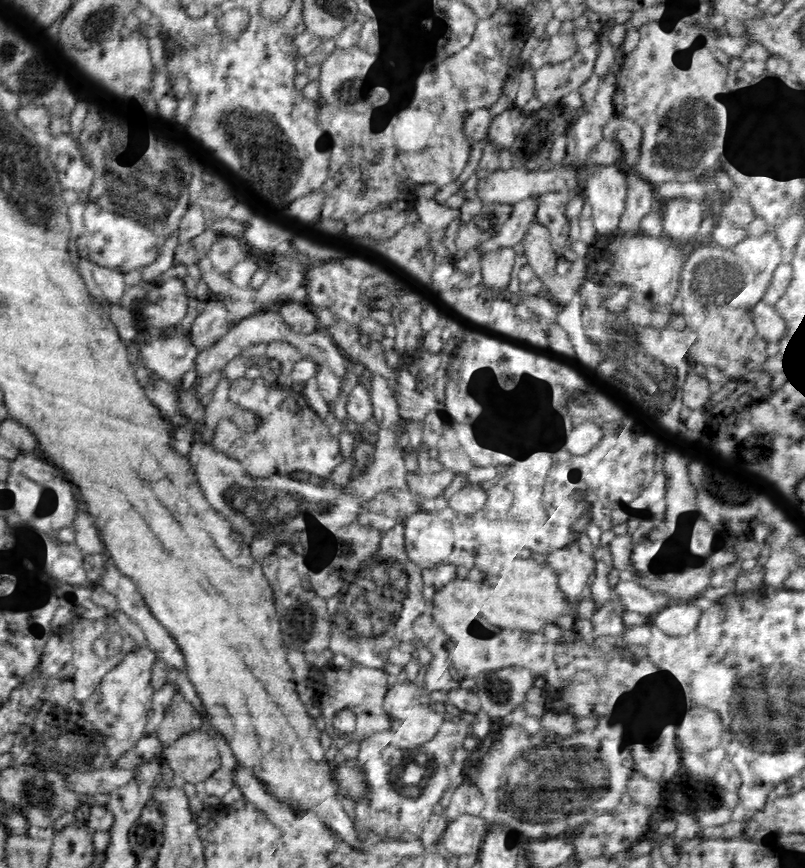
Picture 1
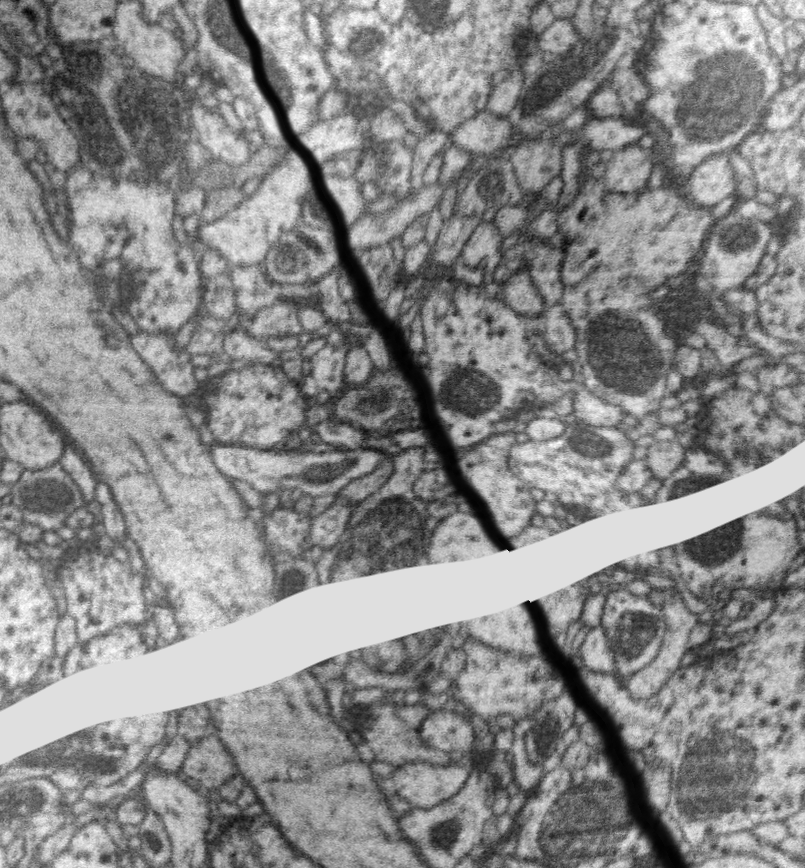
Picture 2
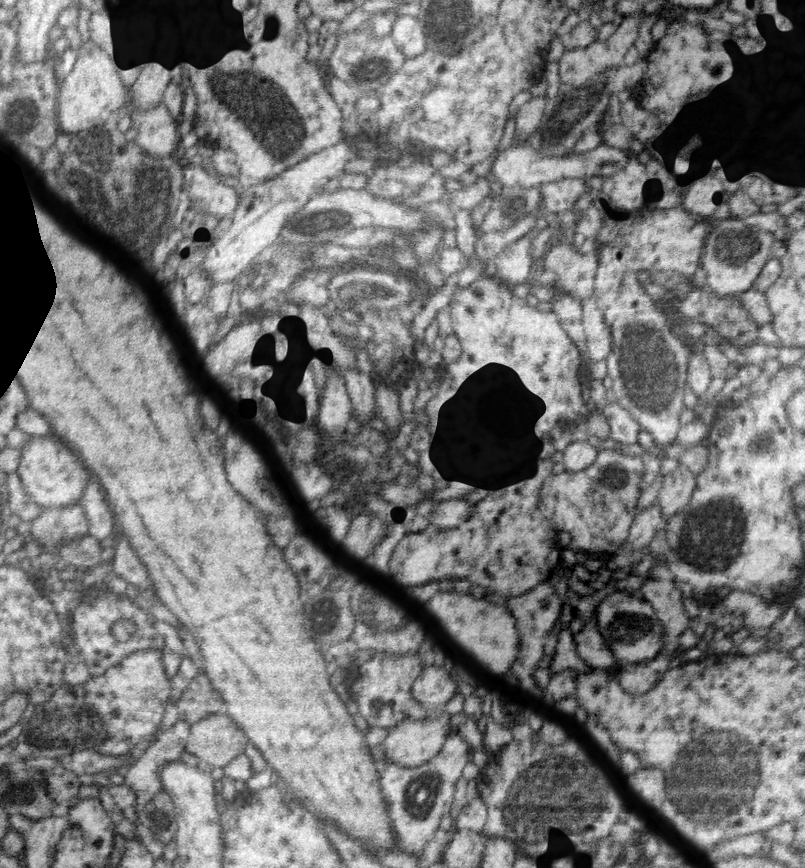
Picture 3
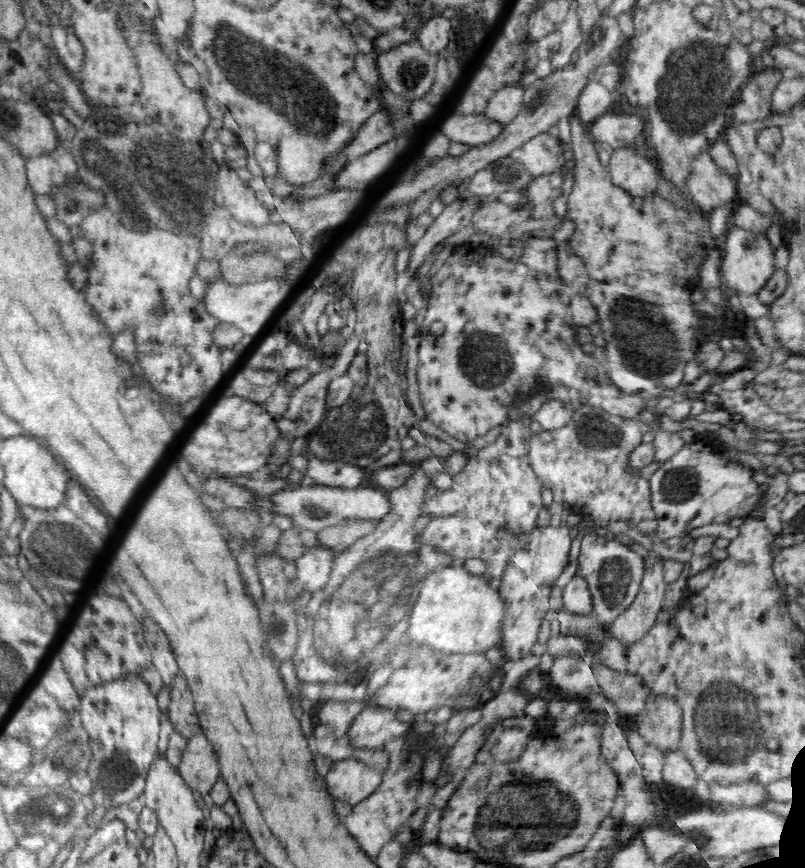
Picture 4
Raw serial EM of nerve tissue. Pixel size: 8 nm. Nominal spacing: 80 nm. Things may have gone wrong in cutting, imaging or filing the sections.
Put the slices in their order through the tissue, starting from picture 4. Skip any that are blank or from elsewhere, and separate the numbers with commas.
4, 2, 3, 1

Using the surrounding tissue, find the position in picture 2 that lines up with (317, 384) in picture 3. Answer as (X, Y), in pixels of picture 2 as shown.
(345, 366)

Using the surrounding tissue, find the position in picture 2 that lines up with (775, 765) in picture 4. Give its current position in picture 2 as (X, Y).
(753, 810)

